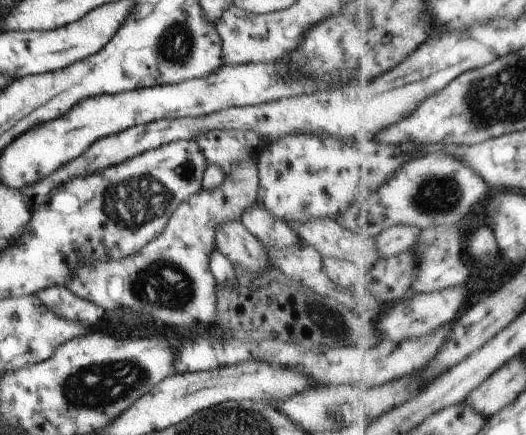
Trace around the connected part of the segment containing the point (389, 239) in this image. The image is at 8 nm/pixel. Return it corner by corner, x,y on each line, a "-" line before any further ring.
394,224
394,227
386,228
386,231
381,231
375,236
378,257
386,259
413,249
421,233
422,230
419,227
404,224

